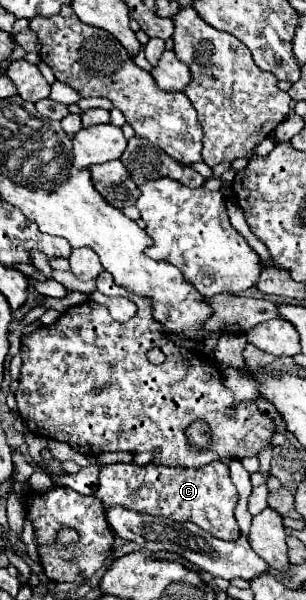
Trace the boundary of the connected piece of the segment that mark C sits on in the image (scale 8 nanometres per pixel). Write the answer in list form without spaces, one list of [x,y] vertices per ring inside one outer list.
[[[221,461],[203,465],[201,469],[197,469],[197,467],[165,467],[165,465],[157,465],[157,463],[149,463],[143,467],[137,463],[103,465],[101,473],[99,473],[99,487],[95,491],[95,497],[99,497],[103,501],[105,509],[109,509],[111,505],[121,505],[121,507],[129,507],[129,509],[139,511],[139,513],[161,515],[161,517],[169,517],[173,521],[197,523],[201,529],[205,529],[207,533],[211,533],[217,539],[237,541],[241,535],[239,525],[235,521],[235,515],[233,515],[233,509],[237,505],[237,489],[231,483],[229,467]]]

